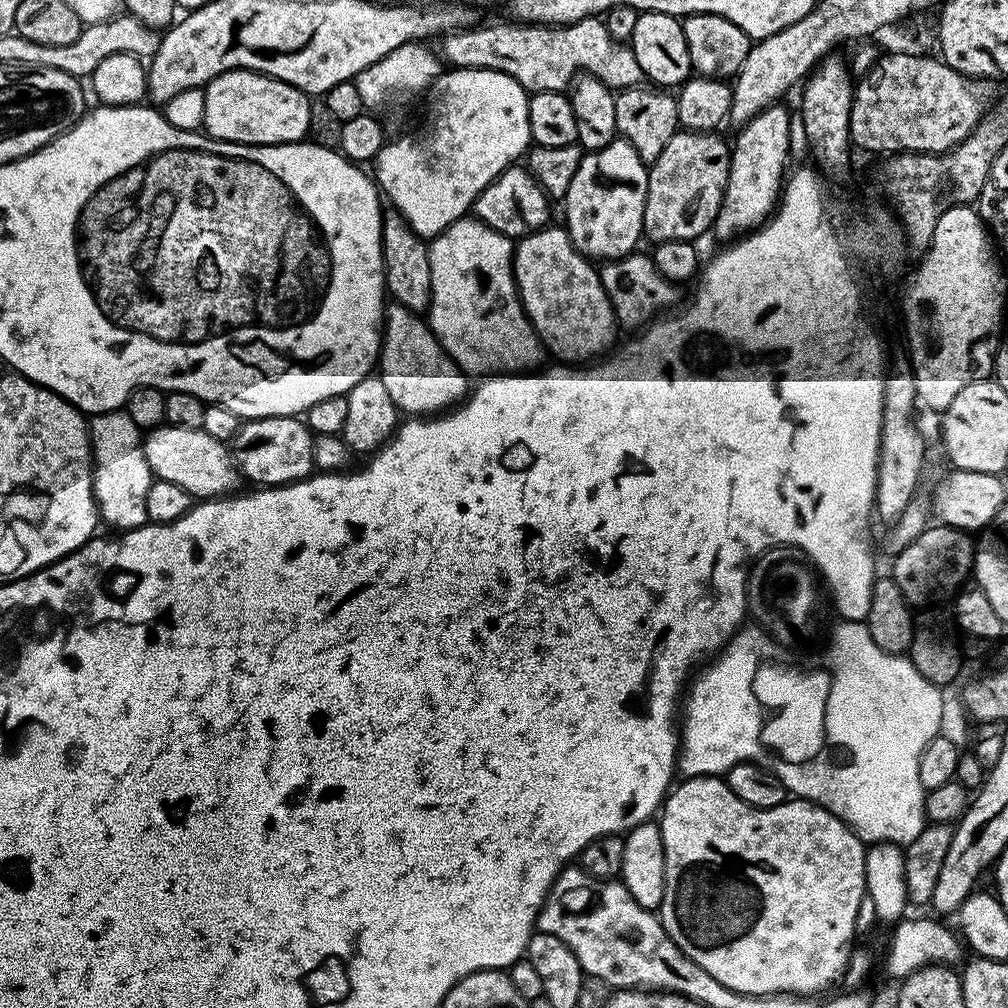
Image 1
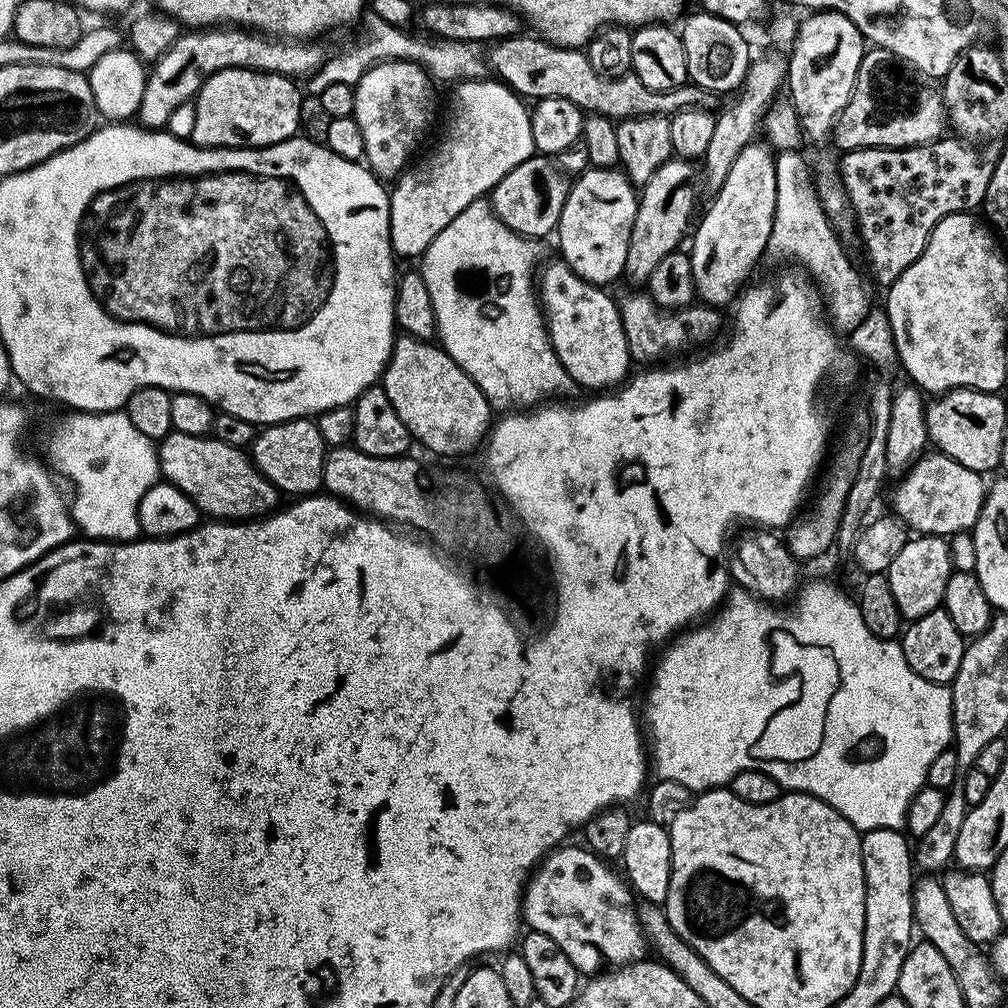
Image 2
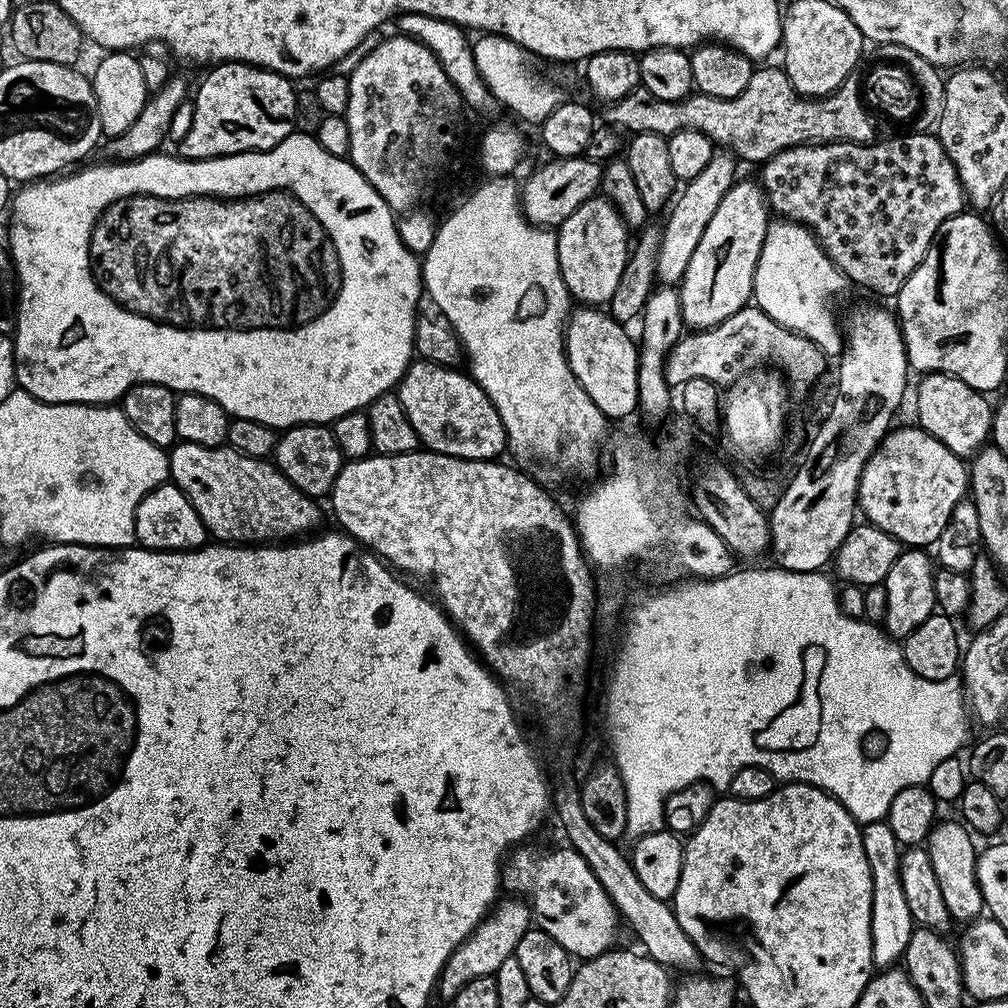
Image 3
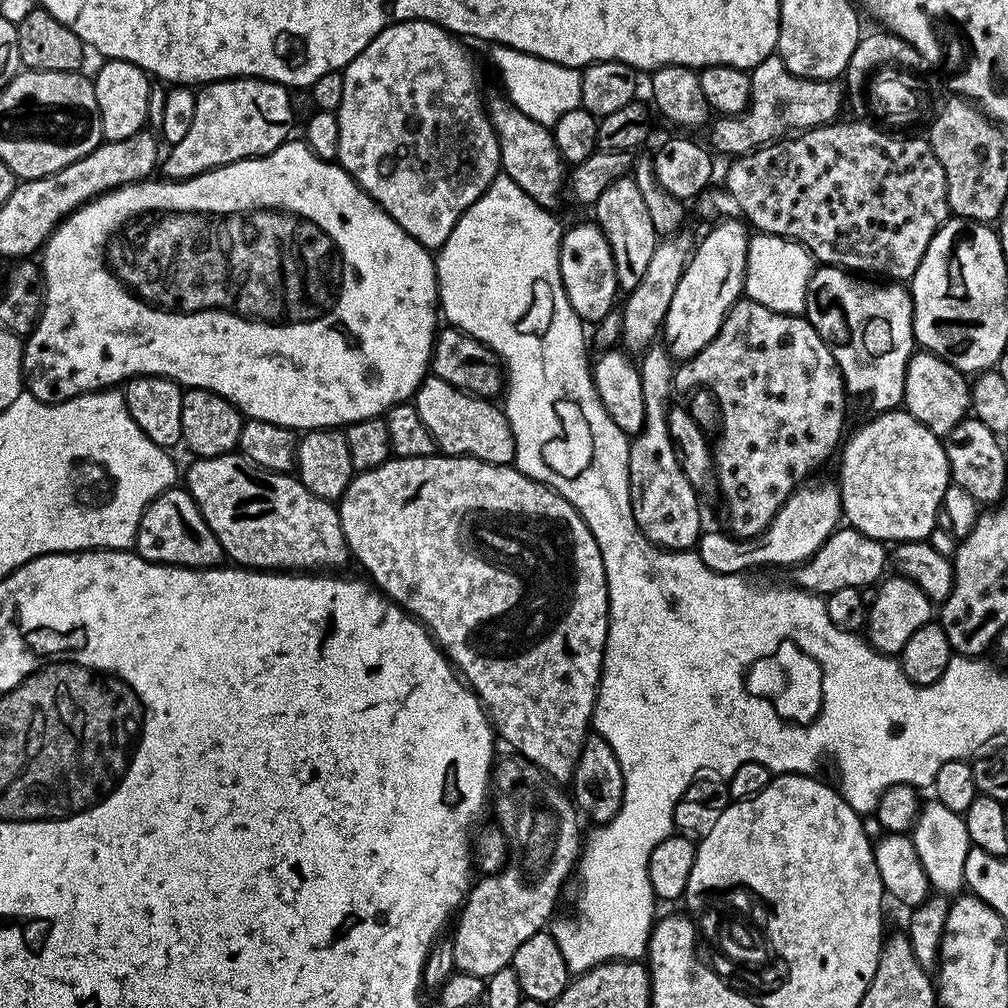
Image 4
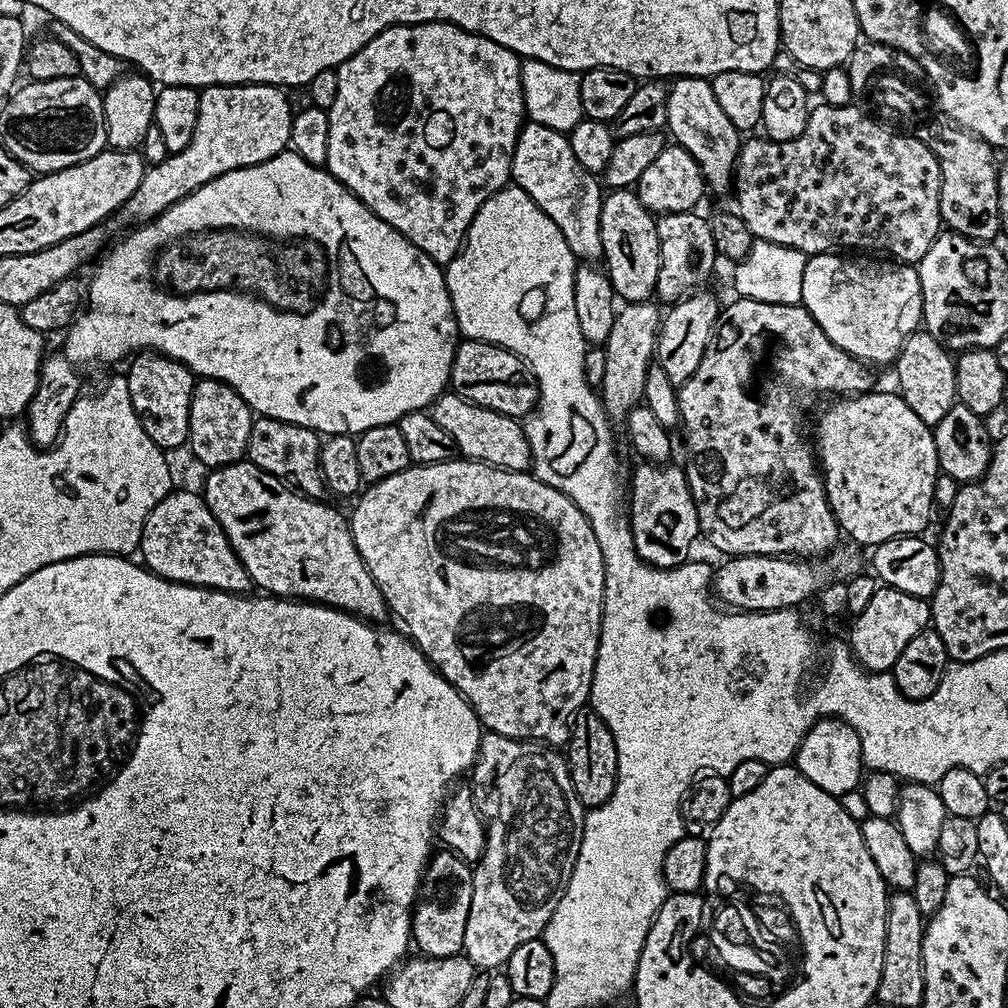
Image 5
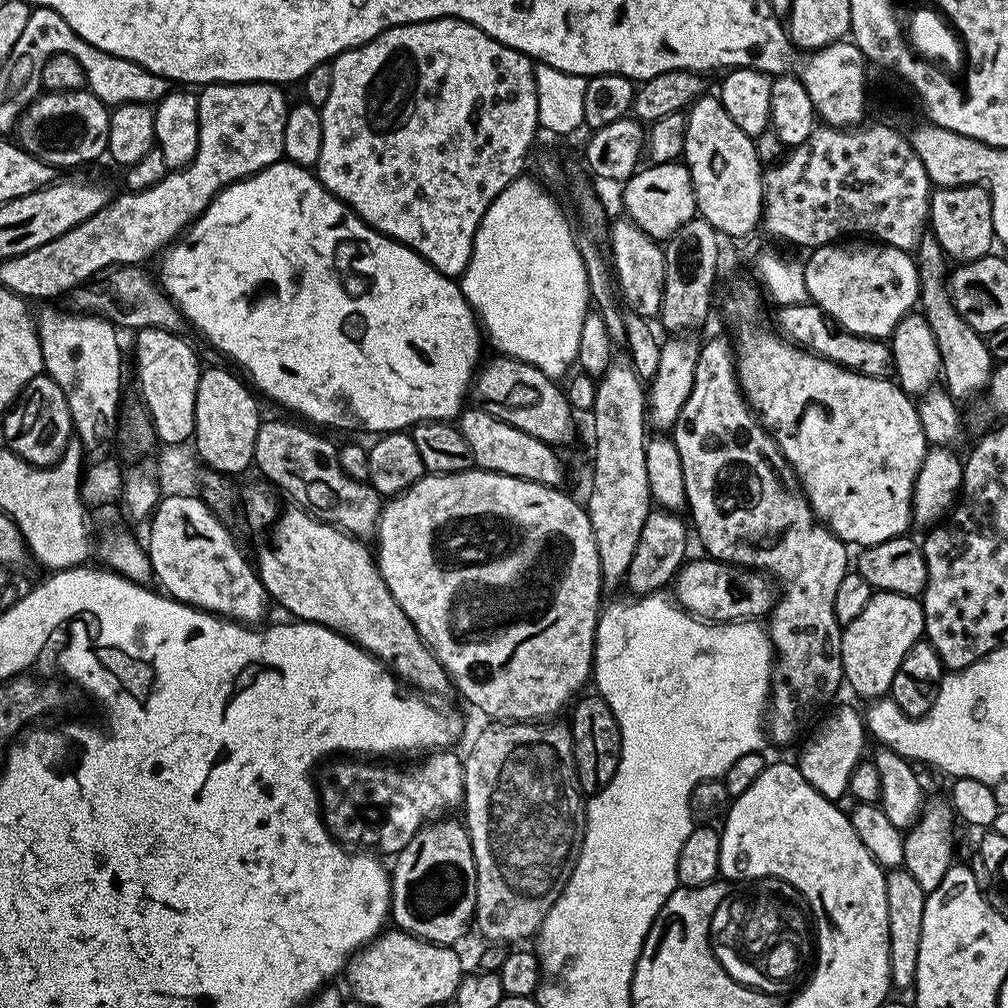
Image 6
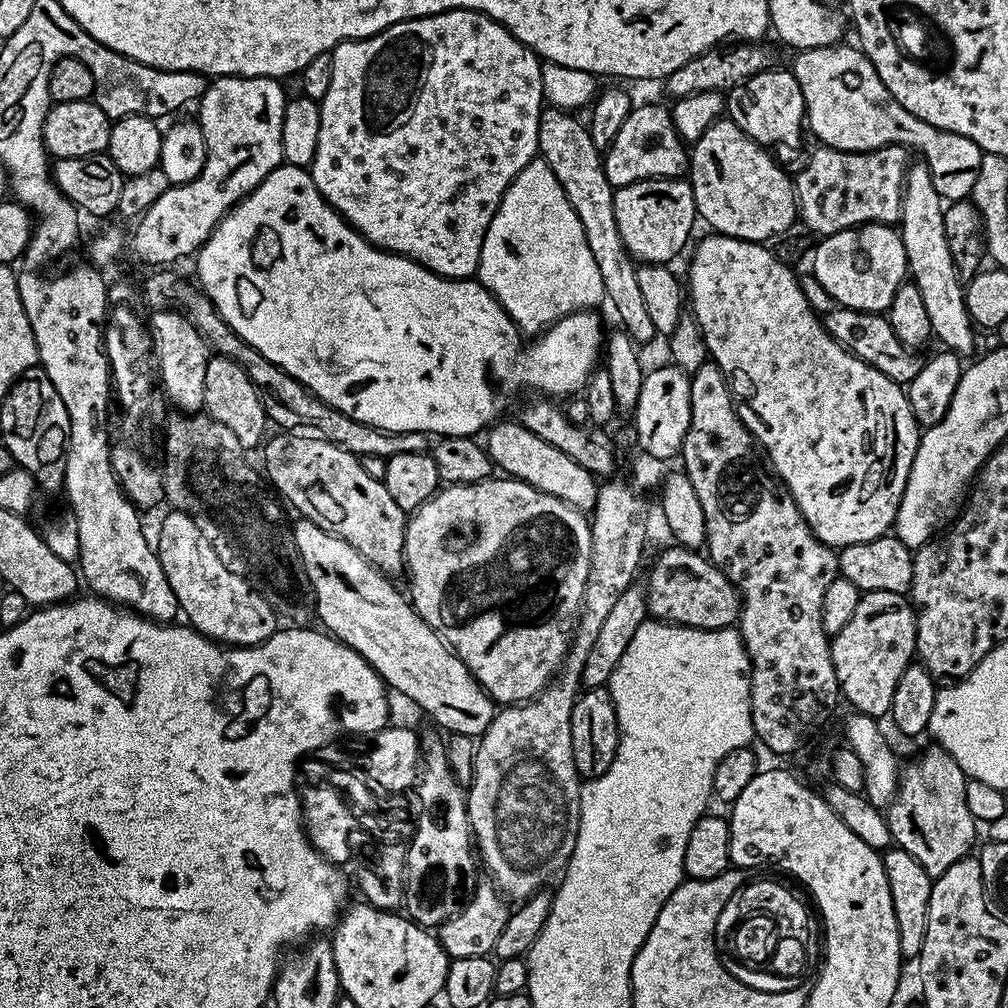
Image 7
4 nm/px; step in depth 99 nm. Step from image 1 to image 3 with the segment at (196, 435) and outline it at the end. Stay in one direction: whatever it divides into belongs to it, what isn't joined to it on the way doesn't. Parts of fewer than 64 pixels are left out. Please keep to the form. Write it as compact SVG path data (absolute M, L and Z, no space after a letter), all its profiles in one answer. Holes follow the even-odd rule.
M180 442L171 449L168 471L171 483L190 498L217 541L249 546L288 542L321 527L319 503L294 487L267 459L247 456L227 446L207 448Z

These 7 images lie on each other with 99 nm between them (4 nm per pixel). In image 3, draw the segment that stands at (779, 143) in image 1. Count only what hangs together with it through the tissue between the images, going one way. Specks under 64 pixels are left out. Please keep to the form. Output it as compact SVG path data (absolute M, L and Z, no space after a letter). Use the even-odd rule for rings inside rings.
M737 179L722 202L718 202L718 210L714 210L714 218L710 218L706 230L702 230L694 258L690 258L690 266L686 266L684 279L678 285L682 318L689 329L715 328L730 314L749 307L755 267L769 221L764 189L755 179Z

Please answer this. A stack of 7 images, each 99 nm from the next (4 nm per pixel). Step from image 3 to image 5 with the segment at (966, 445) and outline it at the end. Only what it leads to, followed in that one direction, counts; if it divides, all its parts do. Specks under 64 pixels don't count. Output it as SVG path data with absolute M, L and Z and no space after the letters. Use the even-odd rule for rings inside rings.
M917 330L911 332L902 342L900 353L894 361L895 368L895 387L906 406L910 406L910 410L914 410L914 414L918 414L924 424L934 426L942 422L942 418L946 418L946 410L950 410L957 403L956 362L953 353L942 347L938 338L926 331Z

